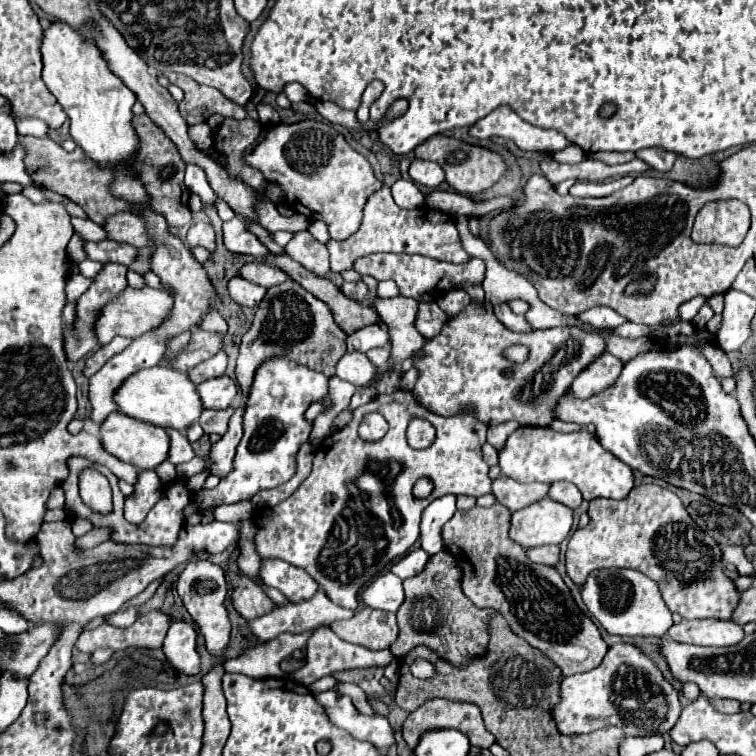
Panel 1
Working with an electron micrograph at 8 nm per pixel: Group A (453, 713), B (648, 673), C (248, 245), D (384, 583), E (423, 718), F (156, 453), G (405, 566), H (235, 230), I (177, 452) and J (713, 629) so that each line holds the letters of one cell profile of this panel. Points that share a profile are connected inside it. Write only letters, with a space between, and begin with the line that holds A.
A E
B
C H
D
F
G
I
J

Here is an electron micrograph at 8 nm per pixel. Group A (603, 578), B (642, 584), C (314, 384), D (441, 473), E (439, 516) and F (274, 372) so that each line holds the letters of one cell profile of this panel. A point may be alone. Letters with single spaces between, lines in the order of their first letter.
A B
C F
D
E

